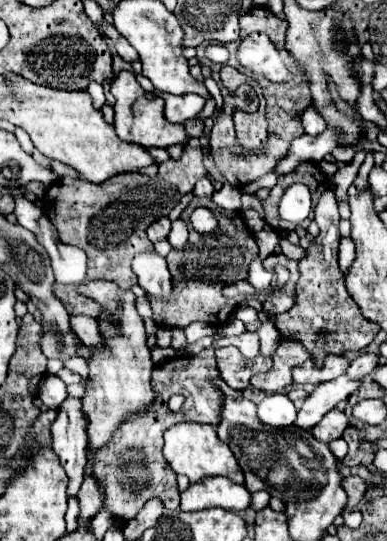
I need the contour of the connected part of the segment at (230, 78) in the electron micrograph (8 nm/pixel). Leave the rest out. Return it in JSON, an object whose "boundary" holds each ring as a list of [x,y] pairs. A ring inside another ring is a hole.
{"boundary":[[[225,65],[225,67],[221,69],[221,81],[223,81],[223,85],[225,85],[229,91],[235,91],[241,83],[247,81],[247,75],[241,73],[241,71],[237,71],[237,69],[231,67],[231,65]]]}

